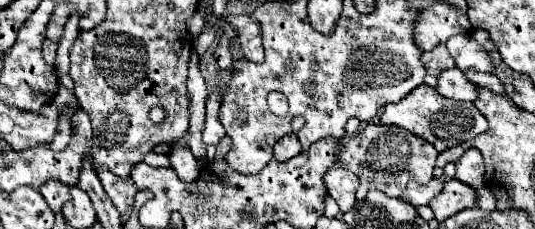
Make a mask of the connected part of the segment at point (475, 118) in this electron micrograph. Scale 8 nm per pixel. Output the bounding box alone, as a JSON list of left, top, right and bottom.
[380,85,488,153]

